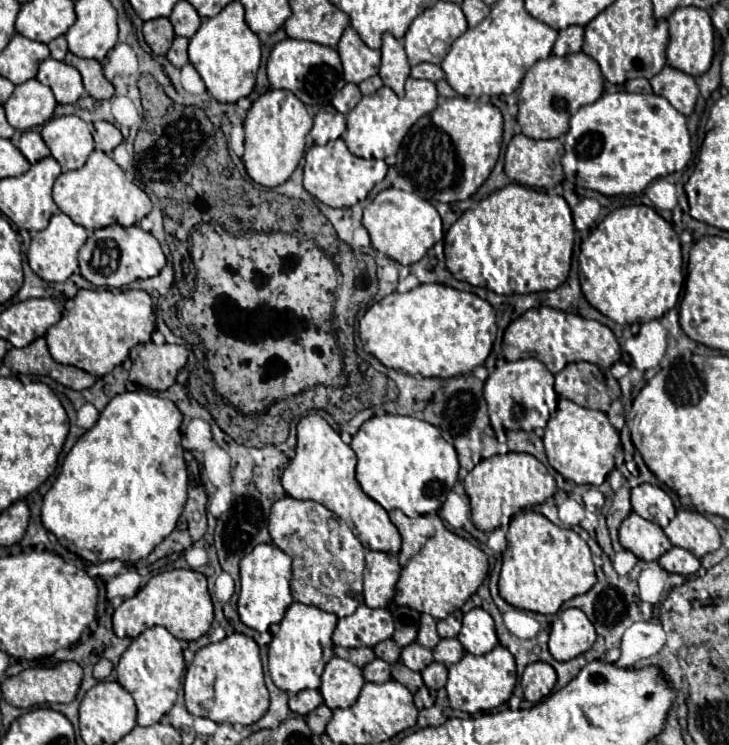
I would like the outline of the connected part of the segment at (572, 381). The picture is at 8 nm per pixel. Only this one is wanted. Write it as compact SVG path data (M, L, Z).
M568 363L556 375L556 393L580 407L606 411L614 399L620 397L620 385L610 375L592 363Z

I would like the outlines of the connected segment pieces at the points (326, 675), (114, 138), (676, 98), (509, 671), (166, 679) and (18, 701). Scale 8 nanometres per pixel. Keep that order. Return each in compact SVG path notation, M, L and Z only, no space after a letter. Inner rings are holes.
M334 657L322 673L320 693L330 709L346 709L356 703L362 685L362 669L342 657Z
M96 121L96 123L92 123L92 127L94 127L94 141L96 141L96 149L100 149L100 151L104 151L104 153L112 153L114 151L114 147L116 145L120 145L122 143L122 133L120 133L120 129L116 127L116 125L112 125L112 123L108 123L108 121Z
M664 67L658 75L650 79L652 89L656 95L668 99L674 109L678 109L682 115L690 115L694 111L696 99L698 99L698 85L696 79L688 73L682 73L674 67Z
M498 645L486 655L472 655L466 653L458 663L448 667L448 699L452 709L460 709L466 713L480 713L480 711L492 711L506 703L516 687L516 663L512 653Z
M150 627L122 655L116 671L118 683L134 697L138 709L138 725L158 723L174 705L178 689L182 687L182 677L186 669L180 641L168 633L164 627Z
M62 661L56 667L32 667L14 677L8 677L2 683L2 697L6 699L6 703L22 709L28 709L40 703L70 703L74 701L80 689L82 675L84 675L82 667L74 661Z

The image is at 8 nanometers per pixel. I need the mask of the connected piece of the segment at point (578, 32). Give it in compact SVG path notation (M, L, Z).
M572 25L568 29L558 31L558 39L554 43L552 53L562 57L562 55L568 55L568 53L582 51L582 37L584 37L584 27L580 27L580 25Z

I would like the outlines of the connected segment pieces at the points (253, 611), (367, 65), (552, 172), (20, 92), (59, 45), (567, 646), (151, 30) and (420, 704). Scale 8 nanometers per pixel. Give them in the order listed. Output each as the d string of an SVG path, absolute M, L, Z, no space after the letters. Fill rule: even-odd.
M274 543L256 545L254 551L240 561L242 591L238 597L238 613L242 623L260 633L268 631L270 625L280 623L286 609L294 601L290 593L290 579L292 579L292 559Z
M348 27L338 43L338 53L344 65L344 79L350 83L362 83L364 79L378 75L380 69L380 51L370 49L358 33Z
M514 135L506 149L506 163L504 171L510 179L514 179L520 185L538 187L538 189L552 189L564 179L564 171L560 165L560 159L564 155L564 145L558 139L546 139L546 141L534 141L526 135Z
M30 79L22 85L16 85L12 97L4 103L8 123L14 129L26 131L34 125L46 123L54 109L56 109L56 99L50 87L42 85L38 79Z
M64 35L56 37L54 41L50 41L48 47L50 47L50 51L52 51L52 57L58 59L58 61L62 61L64 55L68 53L68 45L66 45L66 37L64 37Z
M580 609L562 611L550 627L550 653L556 661L570 661L586 653L596 641L590 619Z
M166 17L146 21L142 27L142 33L144 33L144 41L148 43L154 55L166 55L174 41L172 23Z
M424 685L414 695L414 704L421 710L433 706L435 698L431 695L429 689Z

